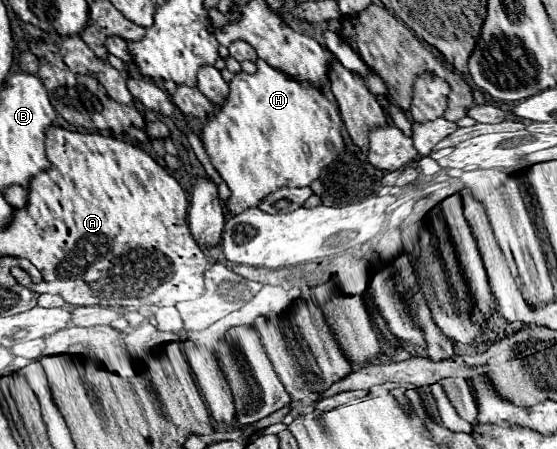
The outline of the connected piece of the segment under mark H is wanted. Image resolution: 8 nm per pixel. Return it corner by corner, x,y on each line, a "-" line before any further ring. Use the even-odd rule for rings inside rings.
264,59
256,61
258,71
254,75
236,73
230,81
230,95
224,107
210,119
202,131
204,149
220,173
220,177
230,187
232,195
228,199
228,211
238,215
244,209
258,207
260,201
274,193
280,187
306,187
316,177
320,177
322,169
330,165
342,151
344,139
340,127
330,121
328,107
322,93
314,95
314,89
306,81
298,81
288,77
280,69
272,69

